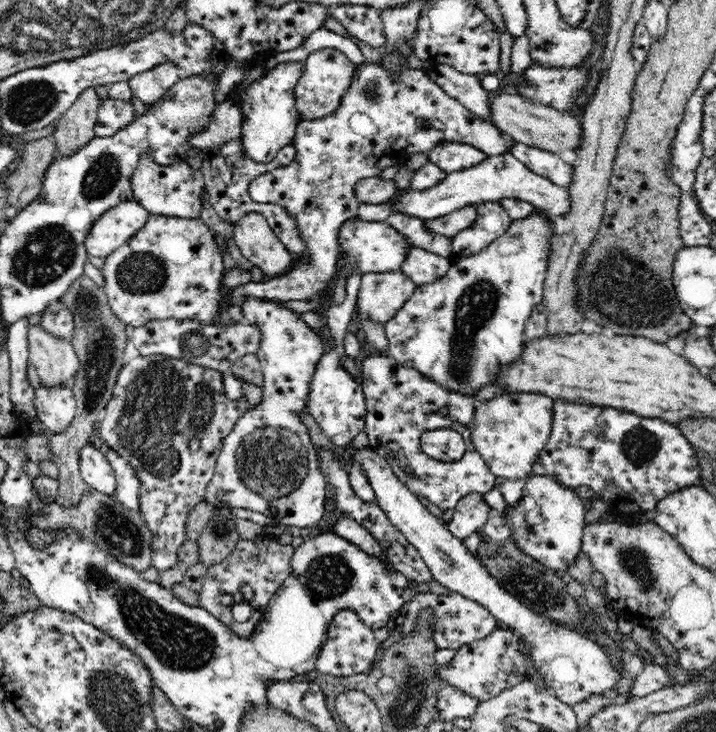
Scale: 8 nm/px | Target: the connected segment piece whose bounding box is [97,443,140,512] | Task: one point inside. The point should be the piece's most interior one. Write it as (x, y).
(127, 492)

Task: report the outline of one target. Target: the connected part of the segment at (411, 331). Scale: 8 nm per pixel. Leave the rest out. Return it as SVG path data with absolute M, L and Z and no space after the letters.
M534 208L534 214L528 218L520 218L520 220L513 220L508 230L502 236L496 238L488 246L485 246L478 254L468 256L466 258L457 259L452 262L448 272L437 279L437 282L425 283L424 286L417 286L414 295L404 304L401 310L388 322L385 326L385 334L388 337L390 357L394 358L401 366L412 368L426 374L425 379L430 378L430 381L435 382L442 388L445 388L450 393L460 393L465 397L474 396L482 386L486 384L493 384L496 381L496 376L499 376L500 370L504 368L511 368L510 364L515 362L522 356L525 346L525 325L532 315L533 309L543 303L544 294L544 279L545 267L548 262L549 248L548 248L548 233L549 226L547 223L547 214L543 214L541 210Z

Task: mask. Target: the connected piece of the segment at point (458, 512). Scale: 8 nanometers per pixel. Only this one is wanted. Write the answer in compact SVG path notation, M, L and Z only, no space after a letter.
M470 493L464 495L453 508L454 514L446 524L455 538L464 539L483 529L493 512L484 499L484 494Z

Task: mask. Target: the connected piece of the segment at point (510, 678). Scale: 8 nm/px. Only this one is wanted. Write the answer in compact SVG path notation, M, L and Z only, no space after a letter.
M496 628L488 636L466 644L456 651L452 662L439 666L438 677L449 685L456 686L460 691L478 699L490 700L503 690L508 690L516 683L524 682L529 676L525 669L525 657L520 652L520 638L512 629Z

